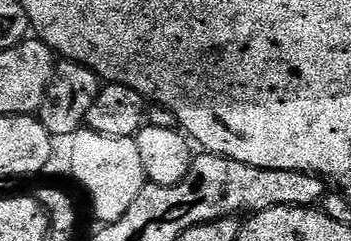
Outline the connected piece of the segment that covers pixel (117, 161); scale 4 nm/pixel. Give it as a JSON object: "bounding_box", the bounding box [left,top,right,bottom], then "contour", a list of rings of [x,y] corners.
{"bounding_box":[69,126,147,225],"contour":[[[86,126],[72,137],[71,144],[73,149],[69,152],[69,164],[73,167],[74,178],[89,195],[94,214],[101,219],[102,225],[119,222],[119,218],[131,210],[131,202],[139,198],[147,183],[136,139],[107,138],[103,134],[95,134]]]}

